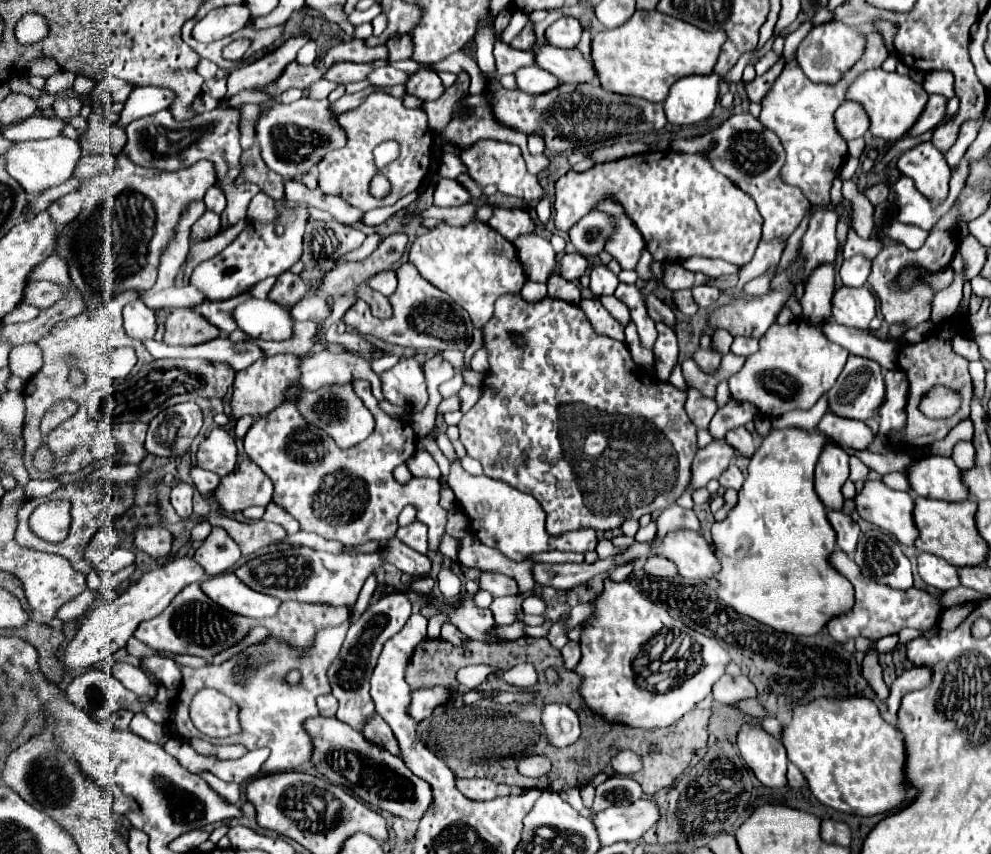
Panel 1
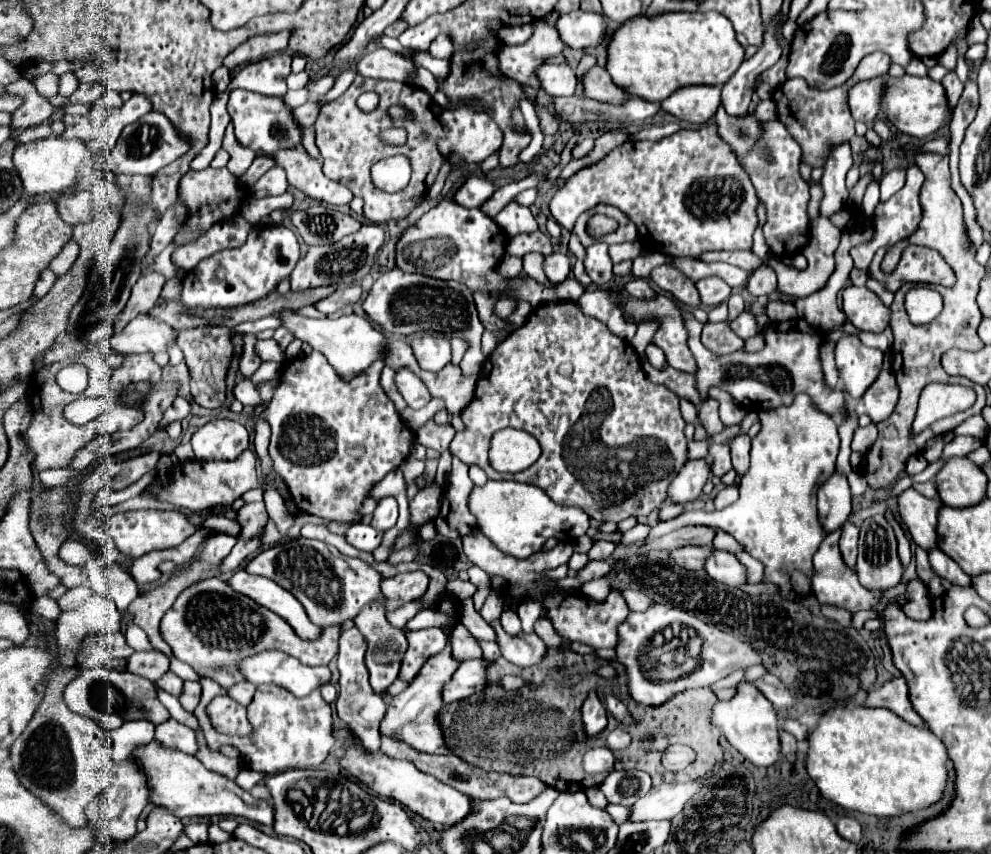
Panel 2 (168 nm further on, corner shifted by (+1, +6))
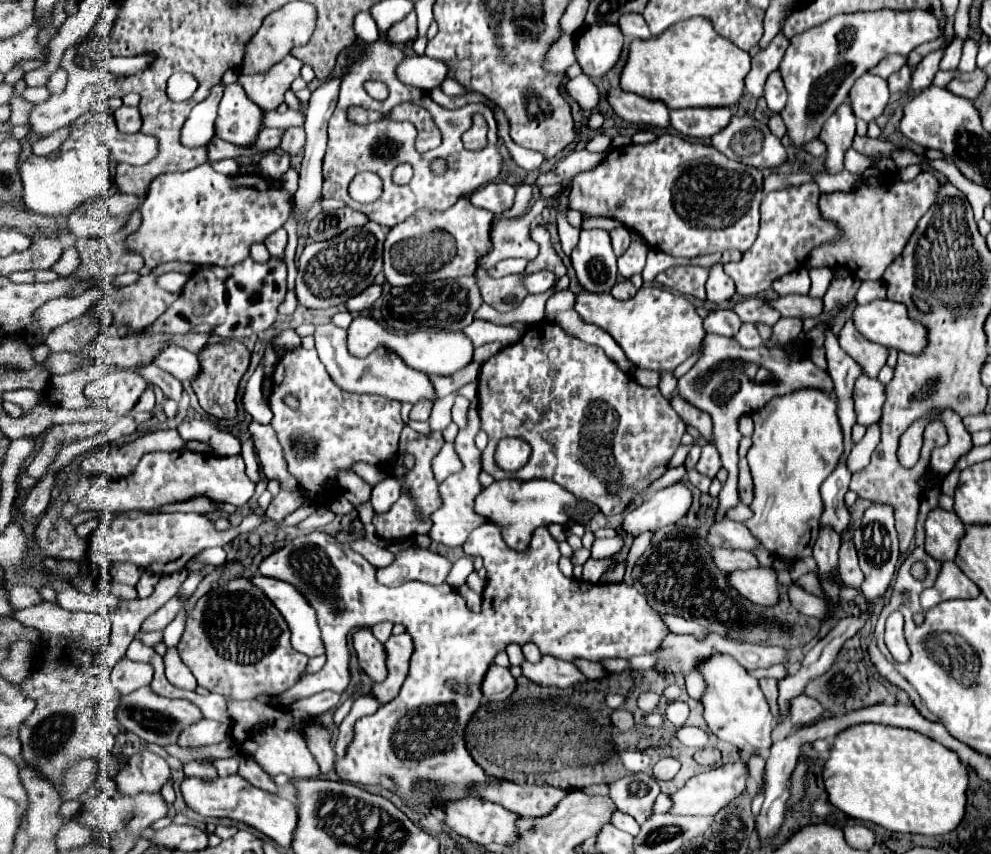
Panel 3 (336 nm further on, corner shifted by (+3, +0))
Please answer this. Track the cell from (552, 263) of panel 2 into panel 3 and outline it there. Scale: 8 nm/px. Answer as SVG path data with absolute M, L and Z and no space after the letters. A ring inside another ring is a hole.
M534 271L534 273L522 273L522 285L526 287L528 293L544 293L552 287L554 283L554 273L552 271Z

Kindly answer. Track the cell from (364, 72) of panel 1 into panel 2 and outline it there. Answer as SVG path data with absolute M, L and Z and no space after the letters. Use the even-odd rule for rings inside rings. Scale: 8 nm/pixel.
M374 49L368 51L356 65L356 73L364 77L378 77L378 79L394 79L394 81L406 81L408 73L414 71L414 63L404 59L398 53L392 53L388 49Z

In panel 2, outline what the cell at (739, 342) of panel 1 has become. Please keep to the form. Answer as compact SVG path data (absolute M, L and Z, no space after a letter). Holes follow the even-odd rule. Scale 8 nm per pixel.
M744 311L744 313L740 313L734 321L732 321L732 331L740 337L740 339L750 339L750 337L754 337L756 333L758 333L758 323L756 323L756 317L752 315L752 313L748 313L748 311Z

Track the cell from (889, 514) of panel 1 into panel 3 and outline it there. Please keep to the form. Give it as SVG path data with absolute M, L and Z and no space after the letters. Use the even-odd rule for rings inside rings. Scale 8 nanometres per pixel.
M932 509L926 519L926 551L938 561L954 561L966 525L952 511Z

